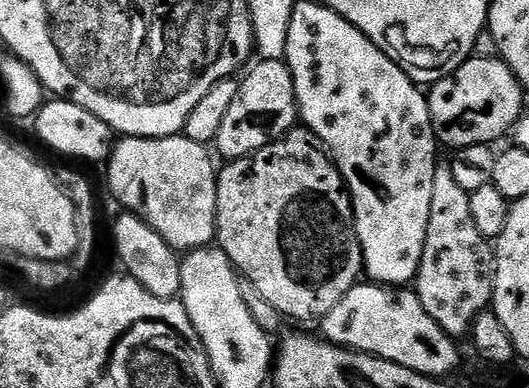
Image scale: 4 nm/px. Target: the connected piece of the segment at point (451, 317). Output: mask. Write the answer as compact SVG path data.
M438 162L435 185L431 189L431 217L427 221L427 241L417 270L415 290L423 309L431 321L443 329L453 340L468 336L473 322L493 302L493 282L497 276L495 247L479 233L471 218L469 191L455 181L455 173L448 162Z

